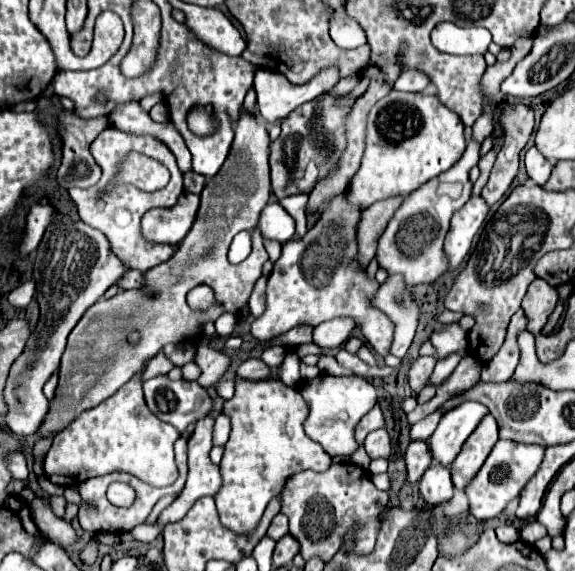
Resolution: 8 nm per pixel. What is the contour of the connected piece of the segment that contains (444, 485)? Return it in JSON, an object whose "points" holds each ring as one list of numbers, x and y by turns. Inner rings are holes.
{"points":[[432,462,420,480,420,494,426,500,426,504,432,506,444,504,452,498,452,492,454,492,454,484,450,478,450,468]]}

